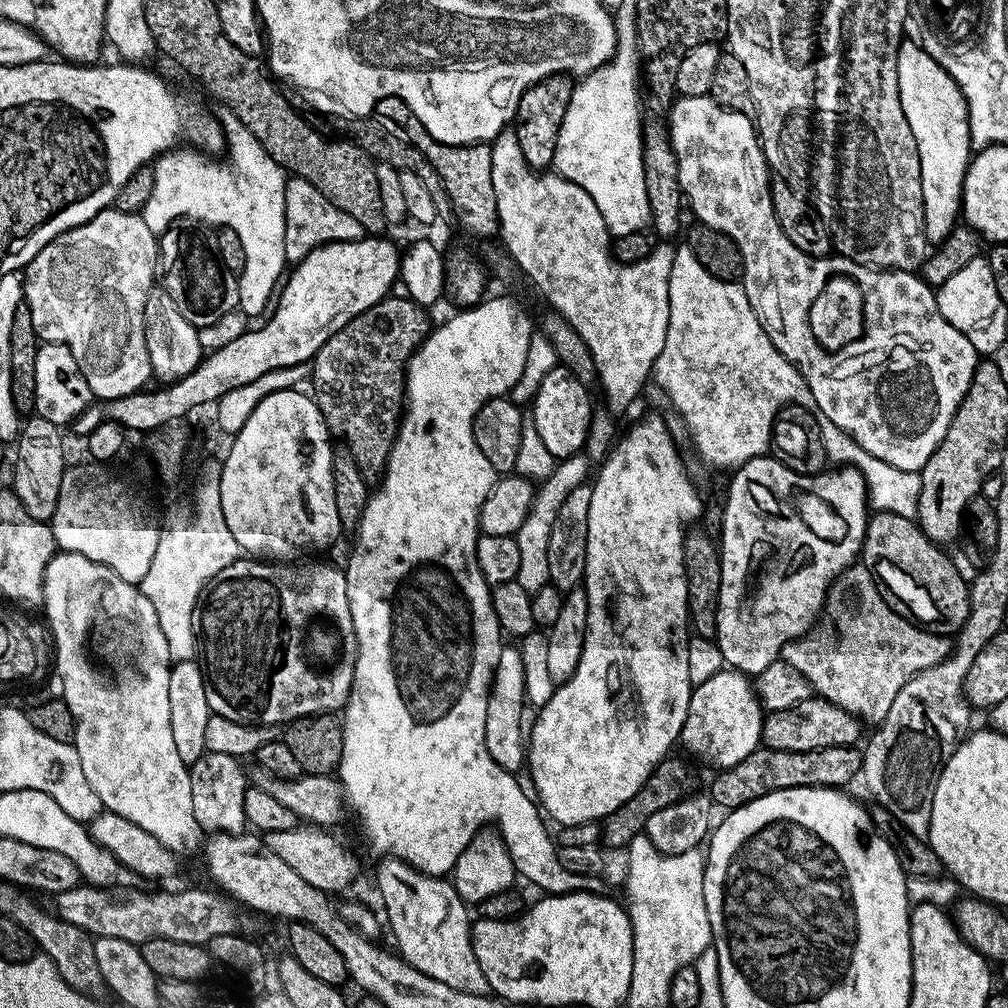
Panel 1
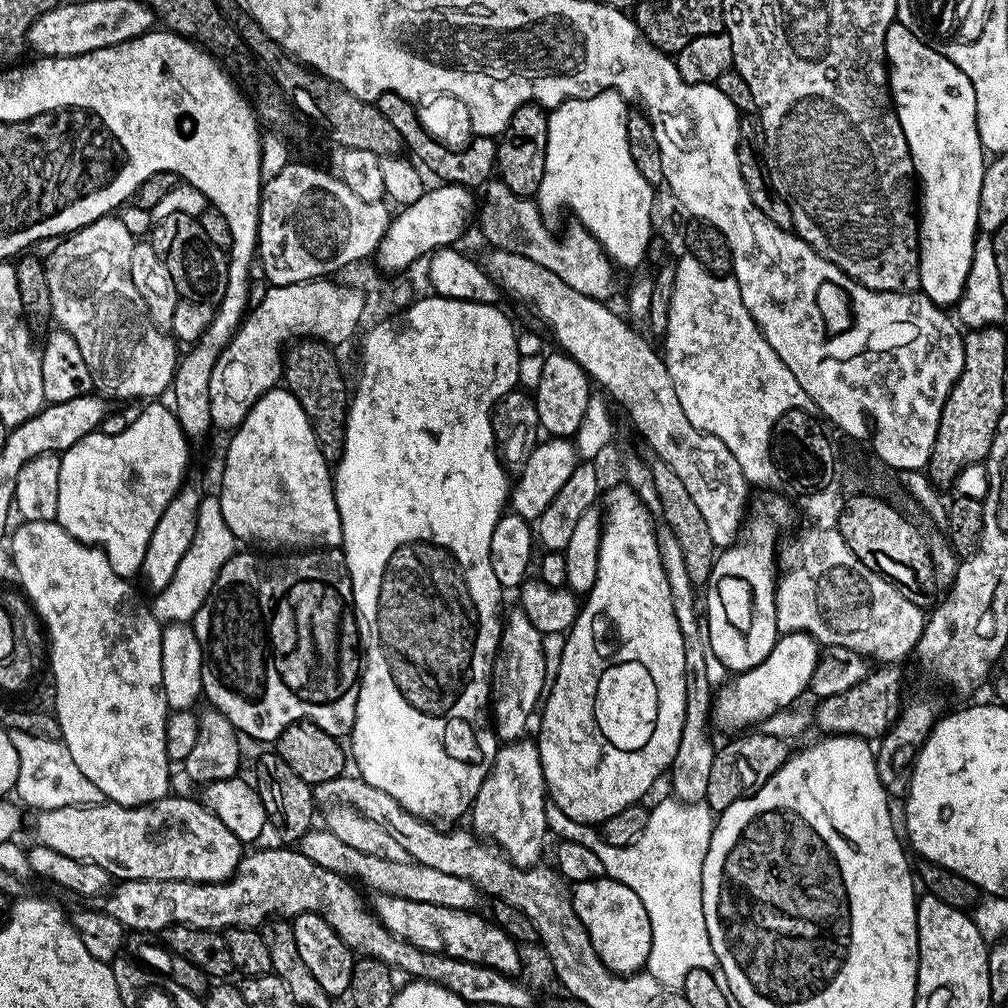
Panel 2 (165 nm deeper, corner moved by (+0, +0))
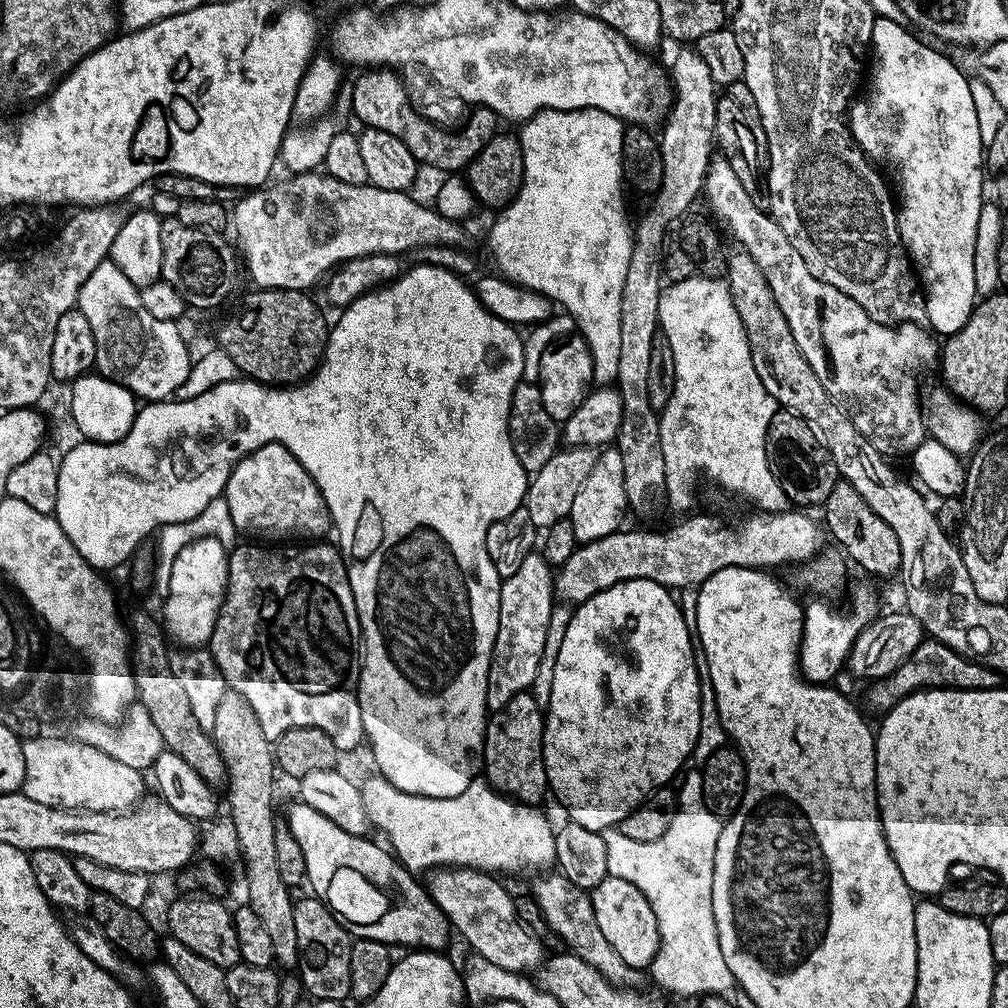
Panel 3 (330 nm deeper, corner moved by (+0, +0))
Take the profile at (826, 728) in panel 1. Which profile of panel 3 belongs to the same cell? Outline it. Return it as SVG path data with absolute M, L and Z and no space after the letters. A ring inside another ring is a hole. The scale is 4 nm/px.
M926 638L918 646L918 650L914 650L914 654L910 654L910 658L906 658L906 662L902 662L902 666L898 666L898 670L894 670L889 676L882 677L881 680L871 681L867 685L869 708L867 711L869 713L871 713L870 711L877 712L877 714L889 712L898 701L906 698L912 692L920 691L921 688L990 690L1001 687L1001 684L1002 678L993 668L987 668L986 665L963 656L960 652L950 650L950 646L946 646L942 642Z

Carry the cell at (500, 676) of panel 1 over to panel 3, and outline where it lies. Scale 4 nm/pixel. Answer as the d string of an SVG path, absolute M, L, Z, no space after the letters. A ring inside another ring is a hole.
M532 551L518 566L517 572L503 577L498 602L498 634L490 658L486 682L489 713L502 710L510 698L529 691L539 674L545 649L546 632L554 607L554 568L539 551Z

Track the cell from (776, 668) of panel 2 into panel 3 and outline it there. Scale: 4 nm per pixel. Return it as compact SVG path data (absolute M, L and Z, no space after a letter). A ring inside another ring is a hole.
M858 588L852 594L852 609L849 612L839 612L836 608L831 608L828 604L823 604L823 599L812 598L804 608L804 637L800 640L800 674L809 684L819 684L821 686L832 682L840 671L846 668L848 655L852 649L852 643L858 638L858 634L868 624L871 624L878 615L876 609L876 596L868 588Z

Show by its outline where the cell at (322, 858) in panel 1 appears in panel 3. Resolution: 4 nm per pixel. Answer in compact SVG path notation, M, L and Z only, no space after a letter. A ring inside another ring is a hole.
M438 868L427 877L426 887L432 901L444 911L449 925L464 935L465 942L472 947L475 955L494 966L502 966L502 970L507 972L531 973L544 963L546 949L542 941L518 918L513 893L508 893L496 880L499 879L495 875L479 872L477 868Z

